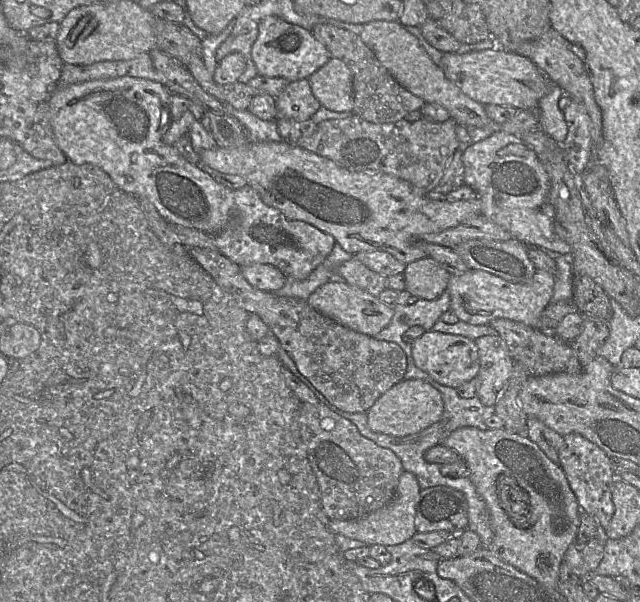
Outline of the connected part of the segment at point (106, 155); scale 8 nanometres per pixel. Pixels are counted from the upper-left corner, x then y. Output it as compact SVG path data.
M129 76L57 86L47 100L48 118L55 143L69 161L76 165L88 163L99 167L122 191L149 200L168 223L215 235L235 214L235 190L217 183L184 159L174 146L163 141L162 132L168 130L172 121L169 112L171 96L172 93L158 82Z

